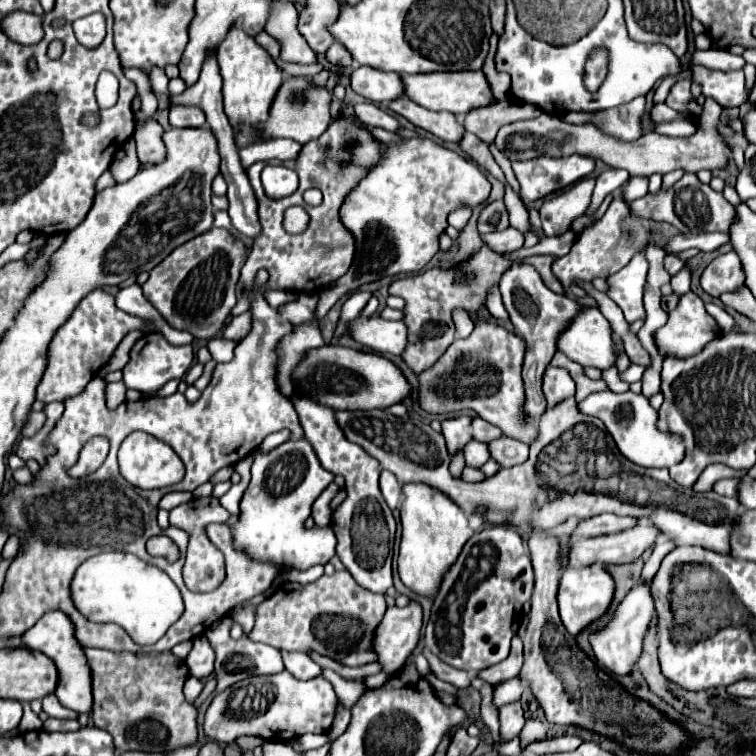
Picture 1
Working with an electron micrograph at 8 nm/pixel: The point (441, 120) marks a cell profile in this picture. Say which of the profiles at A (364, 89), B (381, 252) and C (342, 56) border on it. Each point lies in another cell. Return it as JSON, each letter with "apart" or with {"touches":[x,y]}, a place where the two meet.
{"A":{"touches":[396,98]},"B":{"touches":[436,140]},"C":"apart"}

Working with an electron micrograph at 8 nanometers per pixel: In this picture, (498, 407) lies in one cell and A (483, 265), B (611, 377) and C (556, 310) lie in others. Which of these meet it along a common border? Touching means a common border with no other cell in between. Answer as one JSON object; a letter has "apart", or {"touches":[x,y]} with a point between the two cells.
{"A":{"touches":[439,357]},"B":"apart","C":{"touches":[522,367]}}

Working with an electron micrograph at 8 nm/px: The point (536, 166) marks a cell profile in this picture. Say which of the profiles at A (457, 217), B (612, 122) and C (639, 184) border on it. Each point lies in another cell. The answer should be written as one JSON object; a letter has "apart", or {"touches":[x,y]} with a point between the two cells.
{"A":"apart","B":"apart","C":"apart"}

